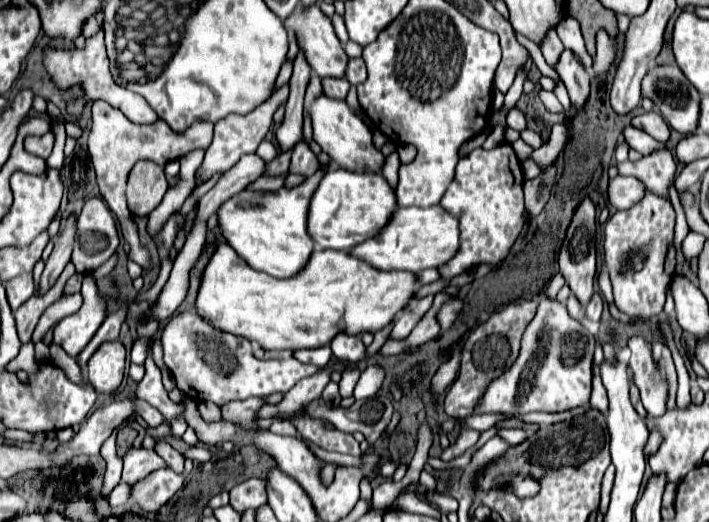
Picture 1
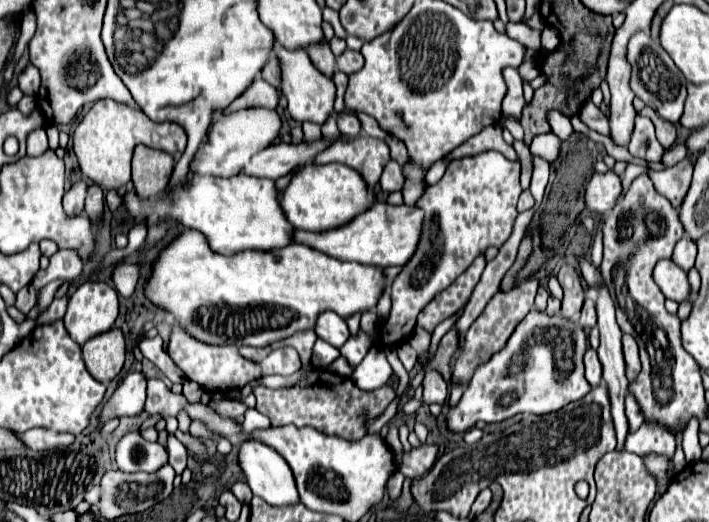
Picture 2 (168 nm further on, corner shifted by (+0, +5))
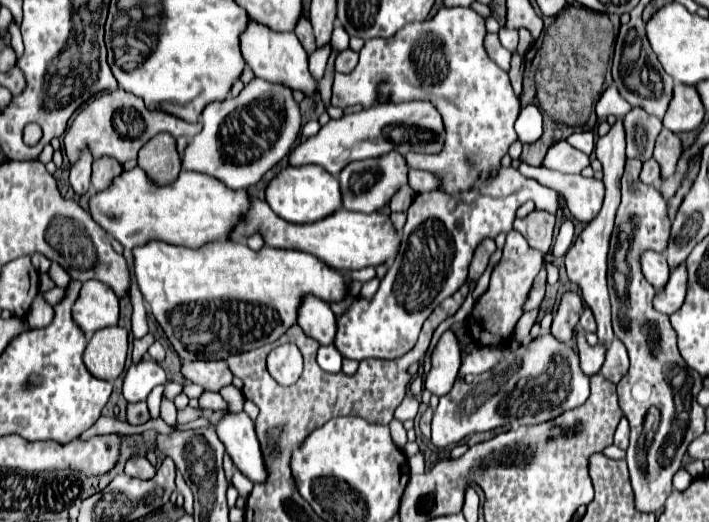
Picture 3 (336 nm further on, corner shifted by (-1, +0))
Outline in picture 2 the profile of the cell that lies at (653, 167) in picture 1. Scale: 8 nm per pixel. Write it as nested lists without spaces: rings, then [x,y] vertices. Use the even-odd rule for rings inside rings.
[[[640,114],[636,116],[636,126],[634,126],[634,134],[628,144],[628,150],[634,158],[644,158],[648,162],[658,162],[662,158],[664,148],[656,140],[654,124],[650,118],[644,118]]]

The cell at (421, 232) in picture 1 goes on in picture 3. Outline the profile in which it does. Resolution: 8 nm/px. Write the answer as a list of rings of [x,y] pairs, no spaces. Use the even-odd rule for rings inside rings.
[[[251,197],[251,213],[247,215],[247,221],[243,221],[239,225],[239,229],[233,231],[231,241],[245,243],[247,237],[253,235],[255,231],[259,231],[263,235],[265,245],[269,245],[269,247],[297,249],[297,251],[311,253],[337,271],[339,269],[353,271],[353,269],[363,269],[363,267],[371,267],[371,265],[377,267],[383,263],[391,263],[399,249],[399,233],[397,233],[393,221],[389,219],[389,215],[385,215],[381,211],[357,213],[357,211],[339,209],[337,213],[329,215],[323,221],[295,225],[295,223],[287,223],[281,217],[277,217],[265,201]]]

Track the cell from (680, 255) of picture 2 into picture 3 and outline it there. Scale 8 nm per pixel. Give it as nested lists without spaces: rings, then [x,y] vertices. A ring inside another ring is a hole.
[[[679,265],[671,271],[671,277],[669,277],[669,283],[665,285],[665,289],[655,295],[653,305],[661,313],[671,315],[683,305],[685,295],[687,295],[687,265]]]

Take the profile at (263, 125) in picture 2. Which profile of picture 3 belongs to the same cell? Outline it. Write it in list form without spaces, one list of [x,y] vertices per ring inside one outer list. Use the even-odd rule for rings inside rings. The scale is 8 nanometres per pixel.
[[[255,77],[239,97],[209,103],[203,109],[201,123],[203,131],[185,149],[183,169],[211,175],[231,189],[243,189],[253,187],[291,151],[301,129],[301,113],[291,89]]]

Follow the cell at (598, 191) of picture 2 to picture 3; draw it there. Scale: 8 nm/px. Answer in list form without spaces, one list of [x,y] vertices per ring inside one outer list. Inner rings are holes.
[[[521,163],[519,171],[525,177],[537,179],[541,185],[559,191],[577,221],[591,221],[591,217],[595,217],[603,205],[603,181],[585,179],[583,175],[563,175],[545,167],[531,167],[527,163]]]

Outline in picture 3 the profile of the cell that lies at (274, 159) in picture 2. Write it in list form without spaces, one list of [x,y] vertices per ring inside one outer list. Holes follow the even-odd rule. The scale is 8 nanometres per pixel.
[[[407,101],[407,103],[381,103],[371,109],[363,109],[353,115],[343,115],[337,121],[329,121],[319,129],[317,135],[305,139],[289,153],[289,165],[321,165],[331,175],[351,163],[369,157],[379,157],[391,149],[407,155],[409,151],[419,153],[437,153],[443,145],[445,131],[439,111],[427,101]],[[401,129],[405,129],[401,133]]]

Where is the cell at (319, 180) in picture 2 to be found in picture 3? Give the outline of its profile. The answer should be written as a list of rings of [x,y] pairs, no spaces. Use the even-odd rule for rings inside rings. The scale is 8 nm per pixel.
[[[303,165],[303,167],[285,167],[267,187],[267,203],[275,215],[289,223],[315,223],[335,213],[343,205],[343,195],[339,187],[339,179],[327,173],[319,165]]]

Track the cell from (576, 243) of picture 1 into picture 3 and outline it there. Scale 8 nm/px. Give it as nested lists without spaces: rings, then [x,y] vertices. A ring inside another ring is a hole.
[[[573,291],[563,293],[559,309],[557,309],[553,325],[551,325],[551,333],[563,343],[571,343],[571,339],[575,337],[575,327],[579,323],[581,311],[583,311],[581,297]]]

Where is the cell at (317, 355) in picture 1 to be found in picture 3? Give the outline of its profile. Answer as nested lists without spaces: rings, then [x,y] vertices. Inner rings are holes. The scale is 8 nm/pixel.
[[[333,345],[321,347],[317,351],[317,363],[327,373],[339,373],[341,371],[341,361],[343,361],[343,357],[341,357],[341,353]]]

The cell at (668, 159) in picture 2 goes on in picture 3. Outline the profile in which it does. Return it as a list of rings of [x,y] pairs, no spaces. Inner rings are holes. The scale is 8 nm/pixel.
[[[649,159],[649,161],[643,163],[641,181],[647,183],[647,185],[653,185],[655,181],[659,181],[659,163],[655,159]]]

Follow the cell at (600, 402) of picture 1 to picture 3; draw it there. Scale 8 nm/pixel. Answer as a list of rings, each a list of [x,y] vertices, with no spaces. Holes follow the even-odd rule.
[[[577,329],[575,339],[577,339],[577,353],[579,353],[579,357],[581,357],[581,369],[583,369],[589,377],[593,377],[593,375],[599,373],[599,369],[603,367],[605,347],[601,347],[601,345],[589,347],[587,341],[585,341],[585,333],[583,333],[581,329]]]

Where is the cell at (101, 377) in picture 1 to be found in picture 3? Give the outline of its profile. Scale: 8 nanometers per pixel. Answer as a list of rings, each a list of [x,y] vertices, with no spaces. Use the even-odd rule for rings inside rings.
[[[115,325],[109,329],[101,329],[99,333],[95,333],[95,337],[91,337],[83,361],[93,377],[115,381],[125,367],[125,357],[127,357],[127,331]]]

